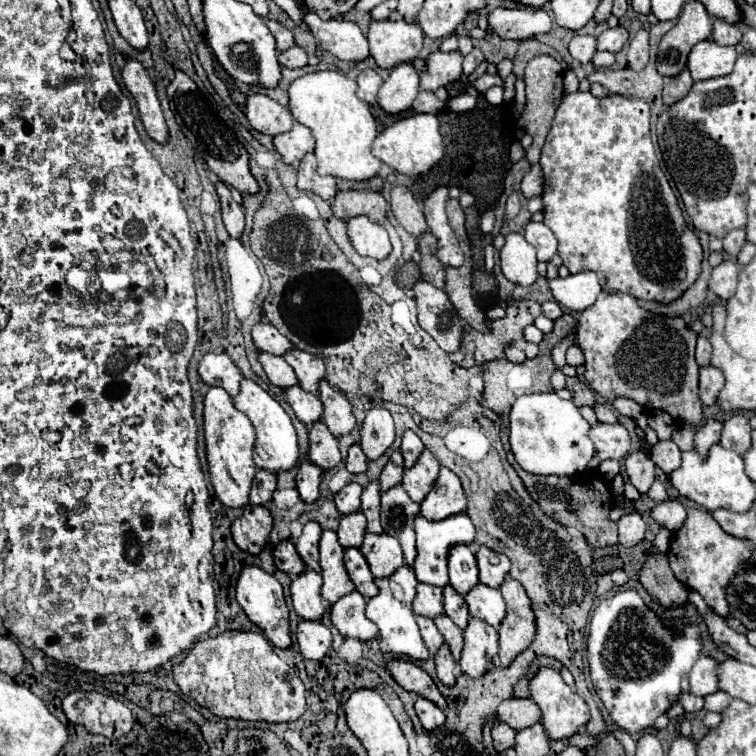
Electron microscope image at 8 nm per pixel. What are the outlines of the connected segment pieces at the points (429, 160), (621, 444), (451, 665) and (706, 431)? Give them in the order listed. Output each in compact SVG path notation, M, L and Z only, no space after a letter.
M412 114L388 126L382 134L376 136L372 144L374 156L384 164L406 176L418 176L428 172L444 156L444 140L438 130L438 118L434 114Z
M596 424L590 430L596 454L590 460L588 468L596 470L604 460L622 460L630 452L630 434L622 424Z
M442 644L442 646L440 646L440 650L436 652L434 660L436 660L436 672L438 672L440 682L446 684L446 686L454 686L454 682L456 682L456 676L454 676L456 662L454 662L454 658L452 658L452 654L450 654L448 644Z
M706 420L698 432L696 432L696 442L694 442L694 450L706 458L708 456L708 450L718 444L720 440L720 432L722 432L722 424L716 422L716 420Z

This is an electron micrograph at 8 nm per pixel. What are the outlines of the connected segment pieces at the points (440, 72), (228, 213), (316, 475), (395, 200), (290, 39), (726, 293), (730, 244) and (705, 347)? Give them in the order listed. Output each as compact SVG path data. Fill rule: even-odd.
M434 52L426 60L428 70L420 72L420 88L436 92L440 86L454 82L462 76L460 52Z
M218 182L216 190L218 190L220 202L222 202L222 218L224 218L226 230L228 230L228 234L232 238L240 238L242 232L244 232L244 212L242 212L242 206L232 198L232 194L230 194L226 184Z
M302 462L298 476L296 476L296 488L302 496L304 502L316 502L318 494L320 494L320 480L322 480L322 470L312 464L312 462Z
M394 186L392 188L390 204L392 204L392 212L394 212L396 220L402 224L402 228L406 232L410 232L412 236L422 236L428 230L424 212L406 186Z
M266 20L266 26L270 28L270 32L274 34L276 38L276 44L278 44L278 50L284 52L288 48L292 48L296 42L294 42L294 36L288 28L284 28L280 22L274 22L274 20Z
M730 260L716 266L710 274L710 290L724 300L734 296L736 282L738 282L738 266Z
M732 230L724 238L724 252L728 252L730 256L738 256L744 242L746 242L746 232L744 230Z
M698 338L698 346L696 346L696 362L700 366L708 366L710 364L710 354L712 354L712 346L706 338Z

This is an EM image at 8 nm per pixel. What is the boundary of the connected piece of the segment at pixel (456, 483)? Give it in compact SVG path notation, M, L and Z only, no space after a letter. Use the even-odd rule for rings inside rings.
M440 468L440 476L434 488L426 496L426 500L420 504L422 508L420 514L426 520L444 520L448 516L464 512L466 504L468 500L466 500L460 478L452 470Z

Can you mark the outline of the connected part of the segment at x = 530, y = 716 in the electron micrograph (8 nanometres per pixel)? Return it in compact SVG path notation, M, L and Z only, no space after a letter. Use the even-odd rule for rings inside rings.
M510 698L498 706L498 720L514 730L534 726L542 720L542 712L532 698Z

